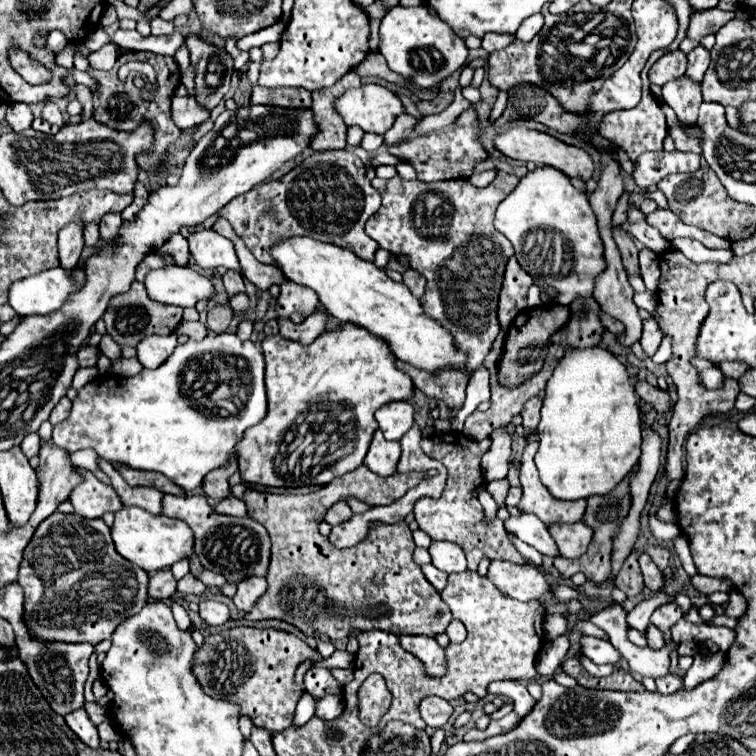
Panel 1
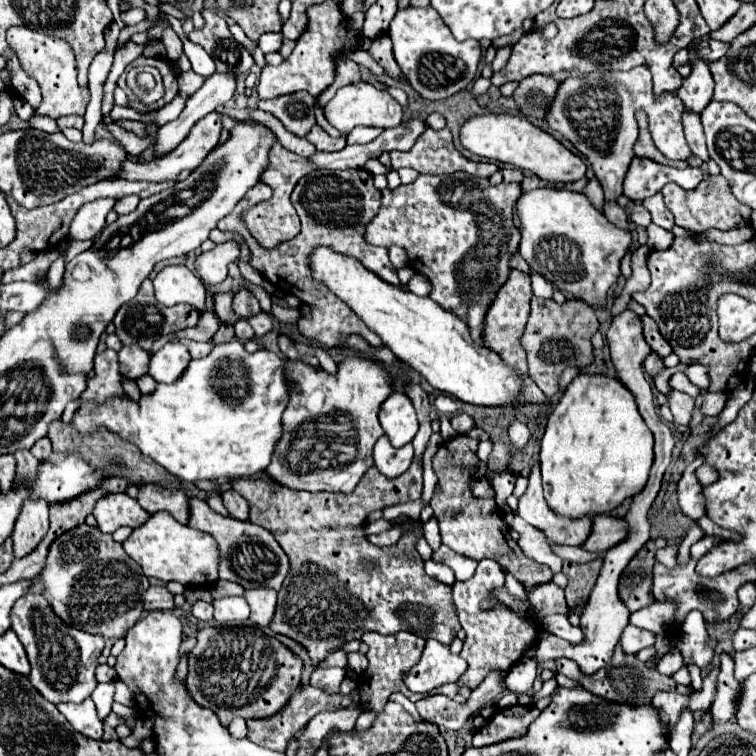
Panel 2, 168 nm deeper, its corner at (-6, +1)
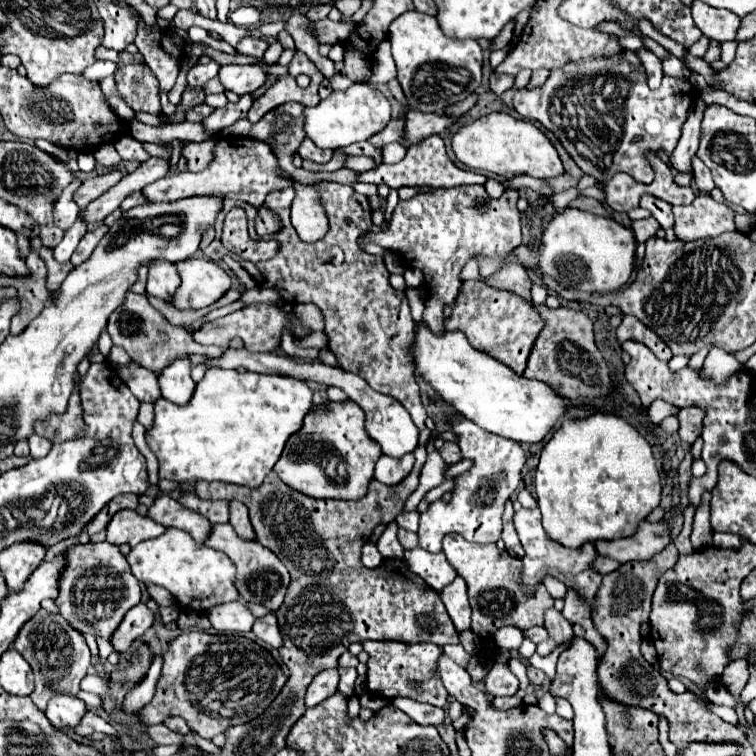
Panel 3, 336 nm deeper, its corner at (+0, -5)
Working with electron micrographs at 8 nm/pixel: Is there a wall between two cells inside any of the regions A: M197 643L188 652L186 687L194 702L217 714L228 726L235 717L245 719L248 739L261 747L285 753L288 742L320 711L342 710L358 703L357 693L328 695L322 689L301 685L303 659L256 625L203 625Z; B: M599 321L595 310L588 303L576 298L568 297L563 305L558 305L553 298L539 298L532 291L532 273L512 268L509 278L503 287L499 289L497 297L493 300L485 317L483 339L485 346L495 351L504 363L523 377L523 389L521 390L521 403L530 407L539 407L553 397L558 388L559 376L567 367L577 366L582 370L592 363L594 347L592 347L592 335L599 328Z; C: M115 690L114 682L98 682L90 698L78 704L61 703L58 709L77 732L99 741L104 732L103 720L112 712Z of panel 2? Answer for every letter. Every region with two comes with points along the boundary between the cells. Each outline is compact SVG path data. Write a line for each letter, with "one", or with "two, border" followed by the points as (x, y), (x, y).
A: two, border (302, 687), (288, 699), (288, 703), (282, 709), (271, 716), (249, 718), (246, 720)
B: two, border (533, 295), (519, 342), (525, 352), (527, 375), (548, 396)
C: two, border (91, 697), (96, 714), (102, 720)

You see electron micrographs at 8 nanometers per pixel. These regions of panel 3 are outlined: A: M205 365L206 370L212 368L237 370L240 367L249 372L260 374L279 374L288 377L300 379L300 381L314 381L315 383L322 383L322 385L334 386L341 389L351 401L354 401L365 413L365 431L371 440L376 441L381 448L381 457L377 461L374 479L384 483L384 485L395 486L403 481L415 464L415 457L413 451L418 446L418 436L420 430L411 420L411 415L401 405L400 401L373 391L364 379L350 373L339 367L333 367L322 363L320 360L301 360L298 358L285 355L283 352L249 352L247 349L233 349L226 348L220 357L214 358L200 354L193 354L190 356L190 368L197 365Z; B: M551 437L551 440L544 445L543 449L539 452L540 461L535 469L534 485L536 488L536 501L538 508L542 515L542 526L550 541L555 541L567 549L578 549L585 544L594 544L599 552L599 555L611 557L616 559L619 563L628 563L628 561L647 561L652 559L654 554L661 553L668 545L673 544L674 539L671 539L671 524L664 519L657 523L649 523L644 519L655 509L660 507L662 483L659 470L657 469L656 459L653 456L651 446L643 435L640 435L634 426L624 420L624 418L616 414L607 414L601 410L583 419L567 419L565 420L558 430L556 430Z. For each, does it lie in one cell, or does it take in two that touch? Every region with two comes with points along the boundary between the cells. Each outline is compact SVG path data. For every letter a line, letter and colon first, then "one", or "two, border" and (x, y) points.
A: two, border (411, 452), (406, 452), (398, 458), (381, 454)
B: two, border (643, 519), (632, 535), (611, 540), (599, 539), (594, 544)

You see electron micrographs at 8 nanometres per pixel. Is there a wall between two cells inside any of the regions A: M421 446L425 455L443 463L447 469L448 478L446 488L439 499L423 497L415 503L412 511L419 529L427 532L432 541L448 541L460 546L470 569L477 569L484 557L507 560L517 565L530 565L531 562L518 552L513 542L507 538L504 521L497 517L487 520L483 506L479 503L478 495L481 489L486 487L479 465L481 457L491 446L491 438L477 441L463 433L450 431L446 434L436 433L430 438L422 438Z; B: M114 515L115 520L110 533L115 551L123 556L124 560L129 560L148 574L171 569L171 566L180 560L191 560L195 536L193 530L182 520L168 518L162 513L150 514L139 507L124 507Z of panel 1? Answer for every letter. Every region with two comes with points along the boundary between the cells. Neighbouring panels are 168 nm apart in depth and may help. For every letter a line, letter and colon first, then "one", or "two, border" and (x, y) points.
A: one
B: one

